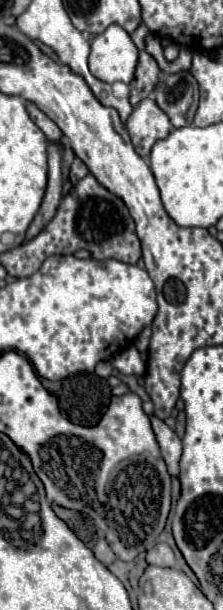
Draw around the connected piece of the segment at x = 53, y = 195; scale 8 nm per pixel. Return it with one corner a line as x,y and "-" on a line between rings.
48,143
48,187
46,187
46,195
42,199
42,205
40,205
40,211
38,215
34,217
34,221
30,223
28,231
26,231
26,239
32,239
36,237
44,227
46,223
54,217
58,205
60,205
60,199
62,199
62,171
60,171
60,149
52,143

